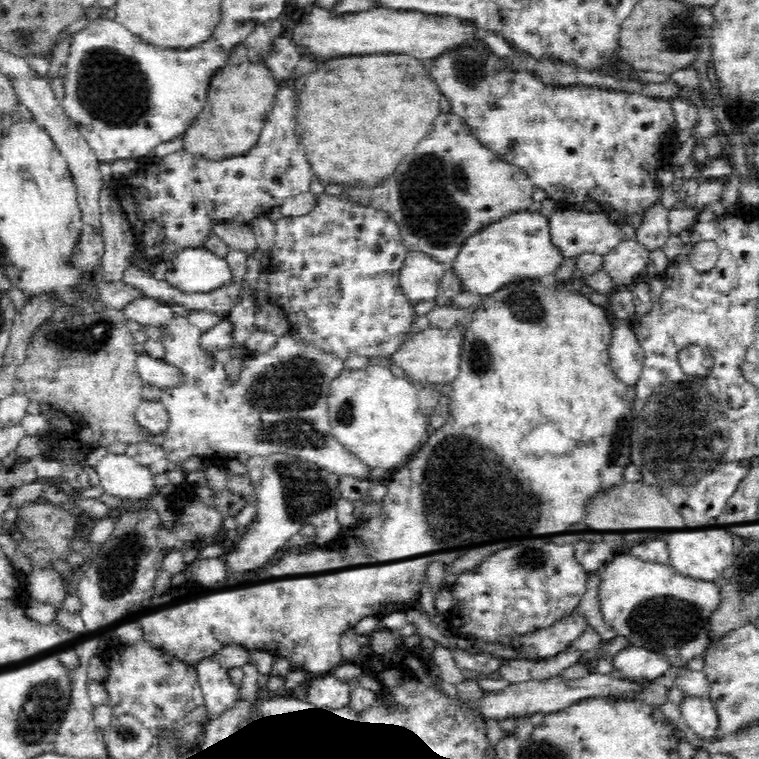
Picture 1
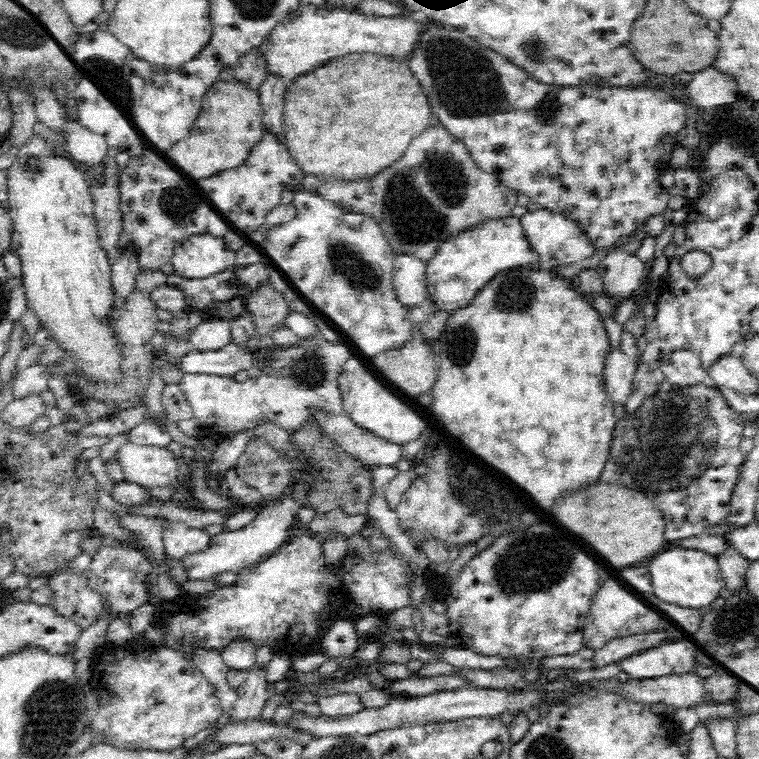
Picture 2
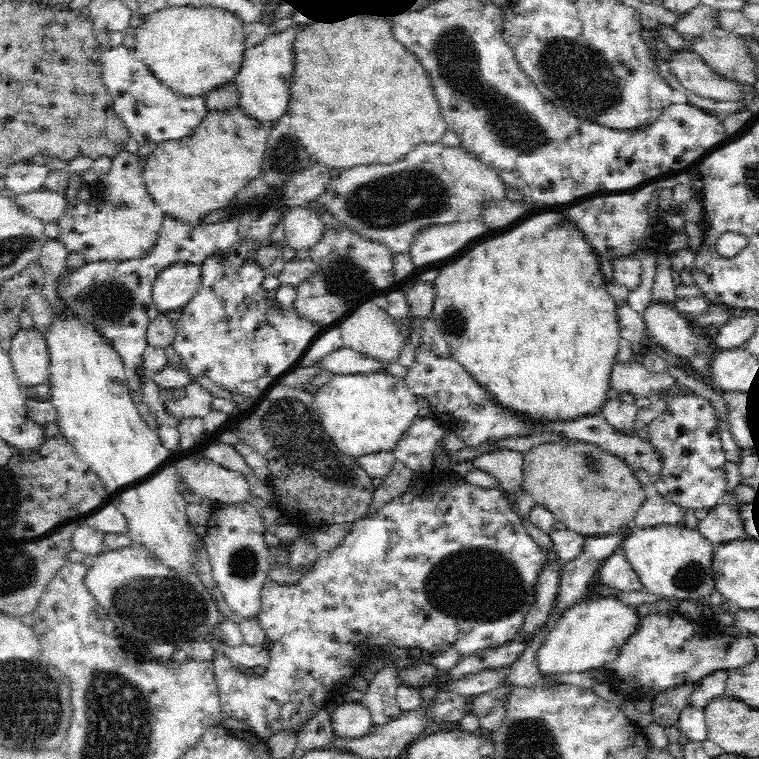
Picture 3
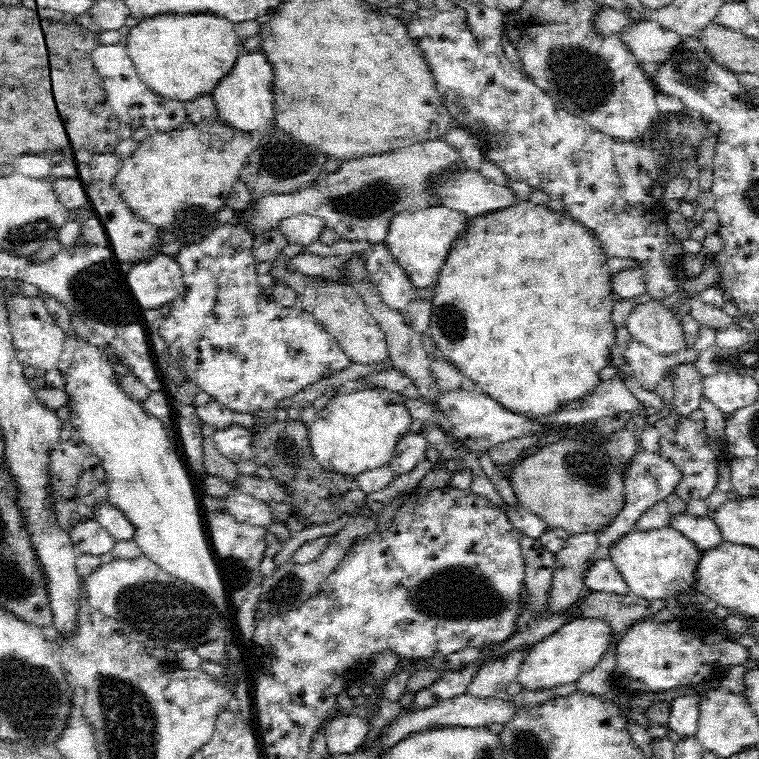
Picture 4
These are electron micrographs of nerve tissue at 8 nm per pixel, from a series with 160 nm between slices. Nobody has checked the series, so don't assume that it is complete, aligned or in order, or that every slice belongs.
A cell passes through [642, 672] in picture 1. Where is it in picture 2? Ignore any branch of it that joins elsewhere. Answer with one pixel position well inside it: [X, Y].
[679, 657]

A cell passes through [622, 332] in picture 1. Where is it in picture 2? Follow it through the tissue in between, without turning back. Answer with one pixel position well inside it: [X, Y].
[620, 371]

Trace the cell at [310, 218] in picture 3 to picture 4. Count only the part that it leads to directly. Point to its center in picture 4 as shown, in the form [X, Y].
[303, 230]

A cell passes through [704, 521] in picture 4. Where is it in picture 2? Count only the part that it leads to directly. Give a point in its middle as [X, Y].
[754, 542]

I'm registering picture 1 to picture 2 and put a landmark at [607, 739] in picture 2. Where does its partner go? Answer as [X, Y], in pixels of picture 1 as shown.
[600, 738]

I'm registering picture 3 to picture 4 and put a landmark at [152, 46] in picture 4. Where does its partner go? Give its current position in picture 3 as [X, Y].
[162, 51]

